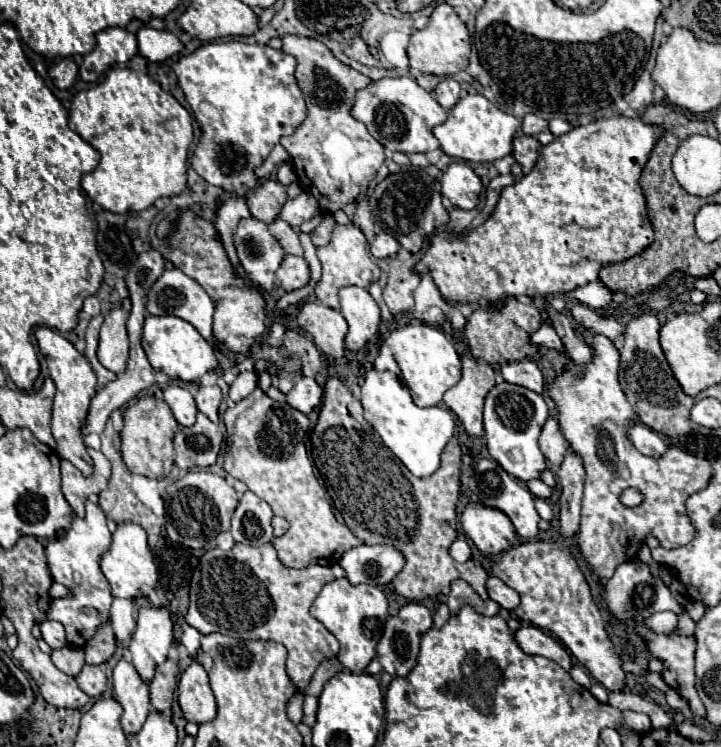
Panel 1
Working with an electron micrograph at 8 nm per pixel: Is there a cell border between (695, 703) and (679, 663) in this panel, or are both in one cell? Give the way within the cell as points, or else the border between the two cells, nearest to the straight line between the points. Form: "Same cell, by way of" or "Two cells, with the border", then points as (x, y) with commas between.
Same cell, by way of (684, 683)

